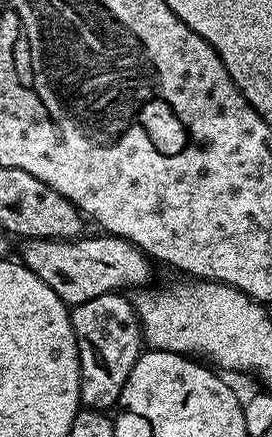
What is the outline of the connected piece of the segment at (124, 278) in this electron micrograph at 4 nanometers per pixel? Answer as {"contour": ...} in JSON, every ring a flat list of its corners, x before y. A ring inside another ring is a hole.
{"contour":[[95,233,92,239,23,239,20,242,18,262,29,268,34,275,68,308,93,301,93,297,123,293,126,287,143,289,151,279,152,260,137,245,125,241,116,235]]}

